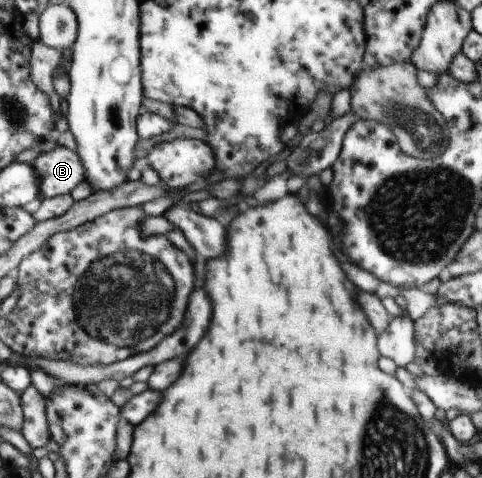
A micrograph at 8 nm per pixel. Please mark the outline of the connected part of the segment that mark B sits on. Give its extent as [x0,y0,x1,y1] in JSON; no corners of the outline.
[33,146,87,198]

